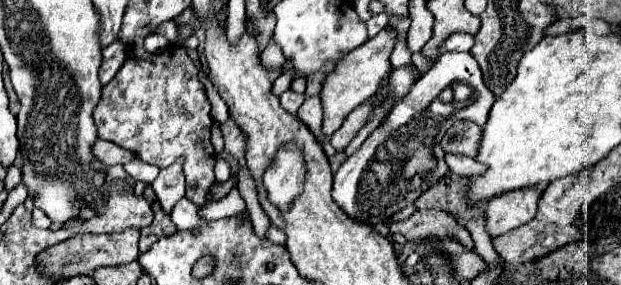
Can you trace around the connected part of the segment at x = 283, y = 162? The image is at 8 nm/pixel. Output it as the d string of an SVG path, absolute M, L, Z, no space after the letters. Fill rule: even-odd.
M286 141L276 149L272 163L266 167L262 185L268 195L268 201L276 209L288 211L294 199L302 193L304 179L306 179L304 155L294 141Z

